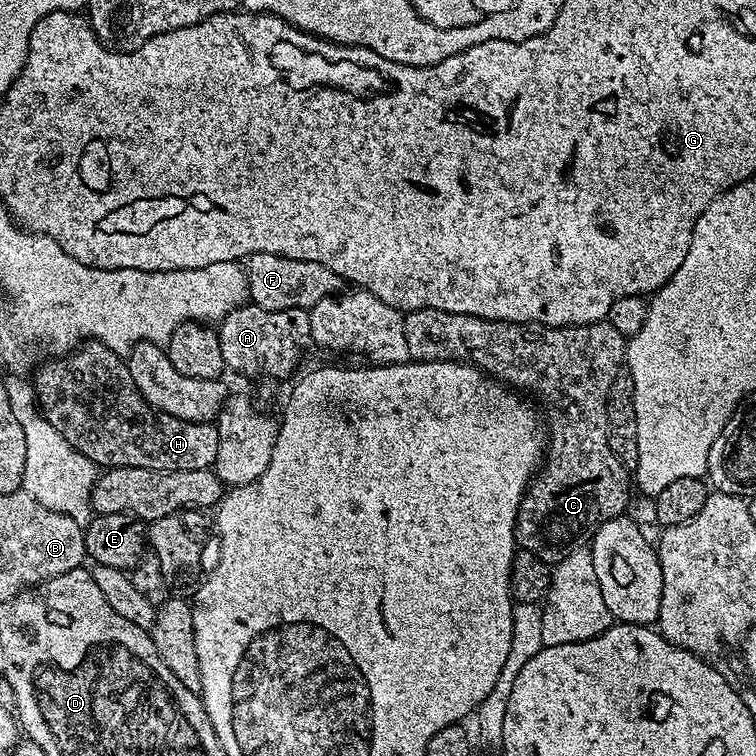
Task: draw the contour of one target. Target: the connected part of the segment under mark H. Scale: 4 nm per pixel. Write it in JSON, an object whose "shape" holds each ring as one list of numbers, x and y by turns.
{"shape":[[89,340,71,352,45,359,43,363,35,369,34,379,39,411,74,450,80,451,101,469,145,468,155,472,177,472,202,470,215,465,218,458,218,430,215,423,186,422,182,418,174,418,174,414,166,414,150,406,150,402,138,394,134,378,130,378,127,359,121,353,110,350,110,346,101,344,99,340]]}

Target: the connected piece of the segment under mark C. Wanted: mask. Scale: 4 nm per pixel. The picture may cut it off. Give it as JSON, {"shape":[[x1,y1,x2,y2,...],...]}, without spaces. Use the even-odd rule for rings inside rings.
{"shape":[[433,308,407,313,404,324,406,350,412,360,455,360,458,364,470,364,480,369,483,375,507,384,509,389,524,394,532,392,531,399,538,405,546,425,546,451,536,475,524,491,518,510,516,542,523,551,555,566,571,552,587,549,604,522,629,511,630,472,610,446,606,414,610,386,614,378,621,375,626,364,626,336,617,325,603,319,593,324,575,324,569,328,546,328,535,324,487,320]]}

